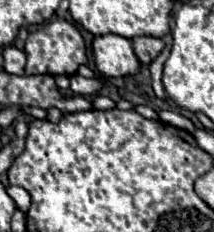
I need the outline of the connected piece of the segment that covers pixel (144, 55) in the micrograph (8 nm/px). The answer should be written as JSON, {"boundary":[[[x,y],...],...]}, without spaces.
{"boundary":[[[132,37],[132,47],[140,63],[148,65],[152,59],[158,57],[158,53],[164,49],[164,41],[158,37]]]}

